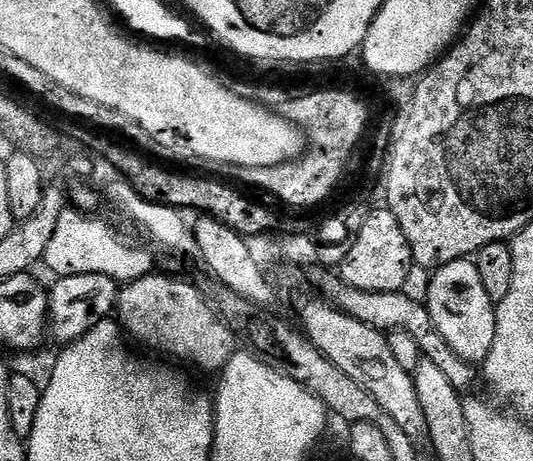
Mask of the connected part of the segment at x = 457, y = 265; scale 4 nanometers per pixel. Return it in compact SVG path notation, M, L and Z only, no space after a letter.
M471 258L450 261L435 268L431 275L426 306L430 317L434 317L434 325L438 325L438 333L446 337L450 349L454 349L458 357L473 365L483 364L494 345L496 304L482 285L482 277L475 262Z

